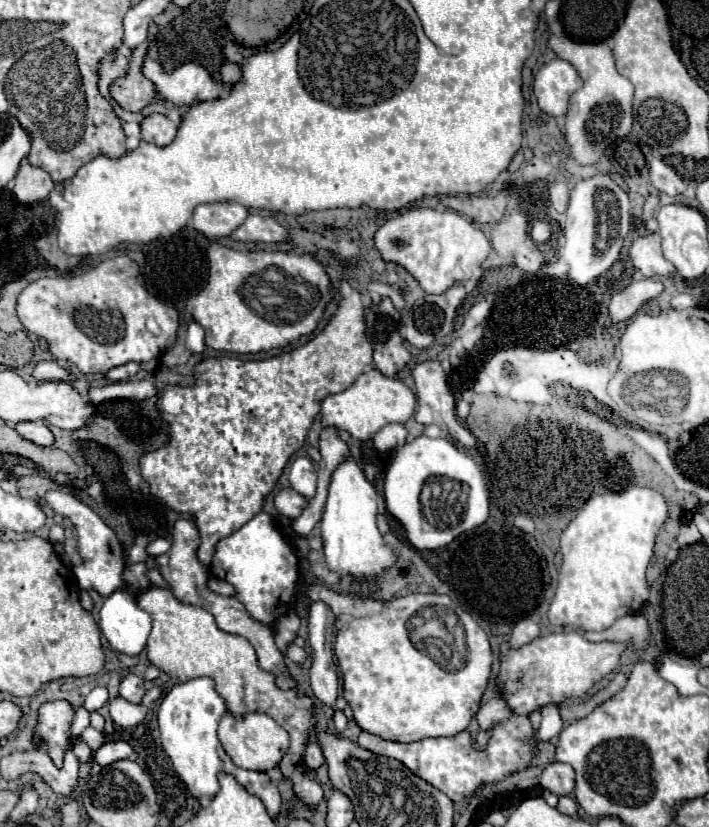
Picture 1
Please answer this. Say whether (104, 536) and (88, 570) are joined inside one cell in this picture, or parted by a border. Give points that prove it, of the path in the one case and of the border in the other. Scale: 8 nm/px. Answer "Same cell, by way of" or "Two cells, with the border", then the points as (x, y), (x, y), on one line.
Same cell, by way of (93, 574)

